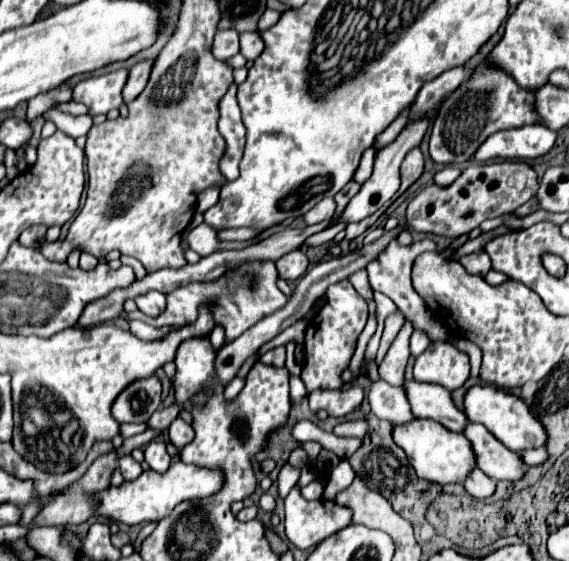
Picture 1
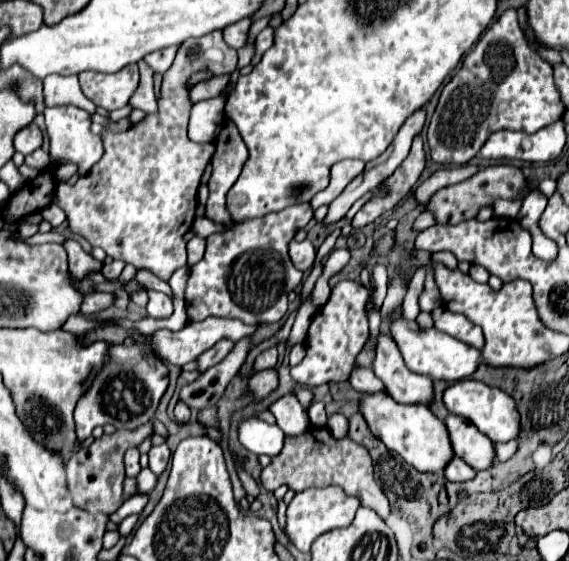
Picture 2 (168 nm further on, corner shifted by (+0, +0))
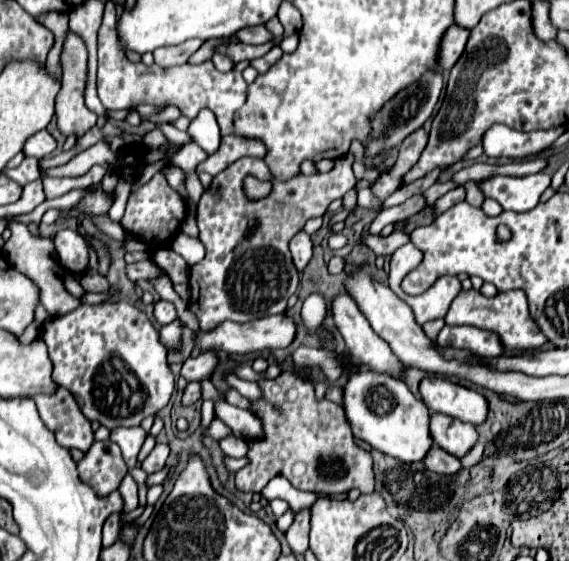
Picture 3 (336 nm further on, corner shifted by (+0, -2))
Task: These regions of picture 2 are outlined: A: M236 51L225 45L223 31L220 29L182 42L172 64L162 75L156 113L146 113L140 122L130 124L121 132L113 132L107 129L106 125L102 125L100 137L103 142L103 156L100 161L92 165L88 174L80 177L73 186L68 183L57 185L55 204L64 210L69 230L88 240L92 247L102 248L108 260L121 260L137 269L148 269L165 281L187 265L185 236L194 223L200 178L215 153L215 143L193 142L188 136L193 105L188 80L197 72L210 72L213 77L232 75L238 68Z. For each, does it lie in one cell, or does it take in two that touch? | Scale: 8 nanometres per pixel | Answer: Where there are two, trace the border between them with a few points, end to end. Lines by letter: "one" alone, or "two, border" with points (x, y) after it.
A: one

